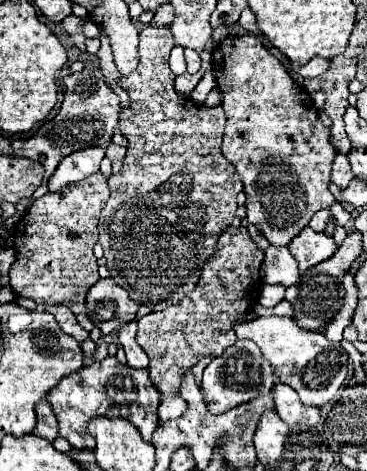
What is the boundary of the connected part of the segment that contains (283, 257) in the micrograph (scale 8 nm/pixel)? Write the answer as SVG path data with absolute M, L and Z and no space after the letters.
M270 245L262 263L262 275L264 275L264 283L270 285L282 285L282 287L290 287L298 281L298 263L296 259L290 255L290 251L286 247L276 247Z

